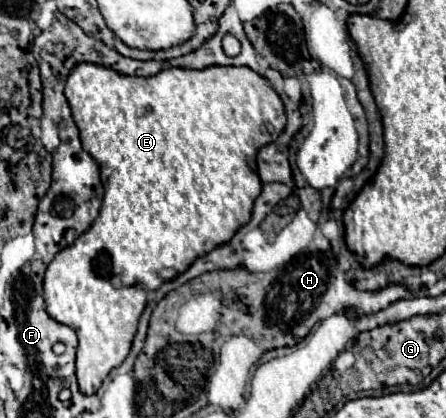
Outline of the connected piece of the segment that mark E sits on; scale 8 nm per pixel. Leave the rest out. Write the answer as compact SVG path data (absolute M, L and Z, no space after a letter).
M83 63L83 65L77 65L71 71L71 75L67 77L65 97L69 101L75 125L79 129L83 149L99 165L101 181L103 181L103 187L105 187L105 197L103 197L101 211L99 211L99 217L95 219L95 223L81 237L77 237L77 241L71 247L59 251L55 255L55 259L49 263L49 267L45 271L45 281L43 281L43 297L45 297L49 317L55 319L57 323L71 327L77 333L79 349L76 352L75 364L79 391L85 393L85 395L93 395L101 387L101 383L109 375L109 371L119 367L125 361L125 357L129 355L133 337L137 333L139 317L141 317L145 305L147 305L147 291L157 289L161 285L161 280L165 282L174 279L178 275L177 271L185 273L197 257L203 257L211 249L229 243L231 237L237 233L237 229L243 227L245 223L249 223L251 211L253 211L253 201L259 197L261 187L263 187L263 183L257 175L257 161L255 161L257 151L261 147L265 147L267 143L273 143L279 137L279 133L285 129L287 117L285 117L283 101L271 89L269 81L265 77L257 75L255 71L247 69L247 67L213 65L213 67L207 67L207 69L201 69L201 71L171 67L171 69L165 69L157 75L153 75L153 77L129 77L129 75L121 75L113 69L101 67L101 65Z

